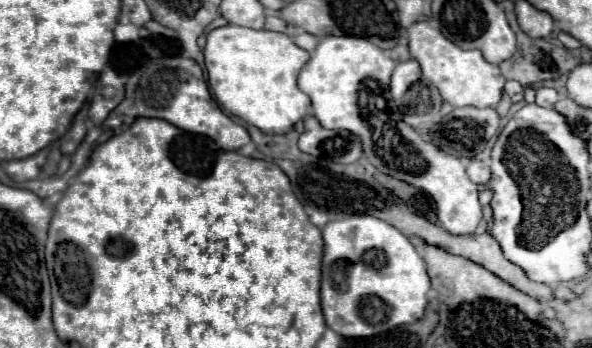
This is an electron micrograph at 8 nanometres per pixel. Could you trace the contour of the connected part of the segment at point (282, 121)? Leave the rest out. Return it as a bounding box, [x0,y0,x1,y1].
[203,25,309,135]

